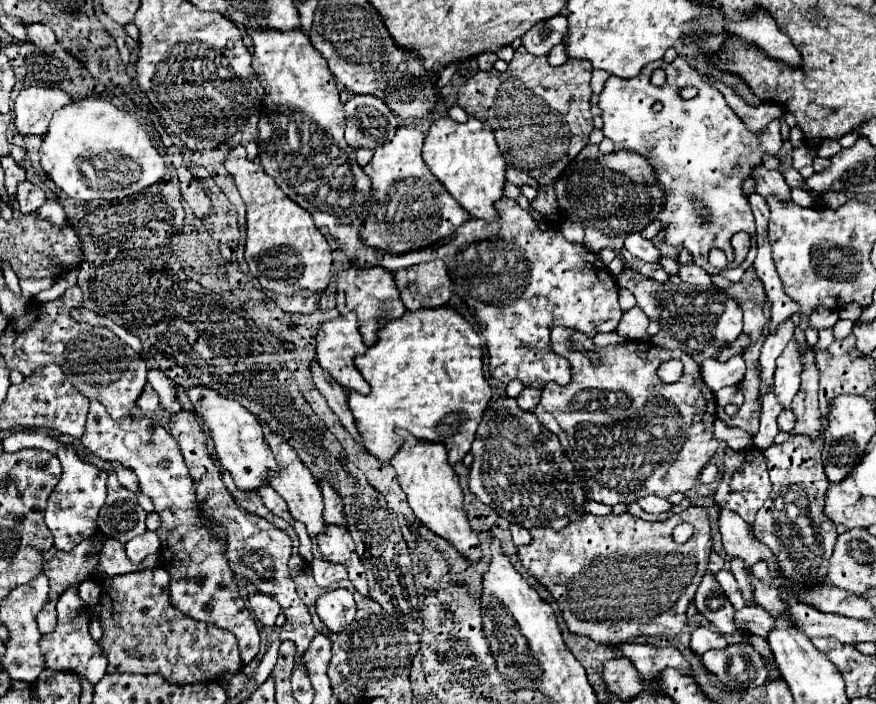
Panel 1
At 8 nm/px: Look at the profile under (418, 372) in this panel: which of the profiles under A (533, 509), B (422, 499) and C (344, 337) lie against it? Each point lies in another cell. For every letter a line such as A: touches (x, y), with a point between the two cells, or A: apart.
A: touches (478, 424)
B: touches (430, 442)
C: touches (362, 377)

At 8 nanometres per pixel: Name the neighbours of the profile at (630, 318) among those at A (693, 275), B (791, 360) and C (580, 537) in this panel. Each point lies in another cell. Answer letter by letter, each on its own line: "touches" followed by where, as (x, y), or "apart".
A: apart
B: apart
C: apart

